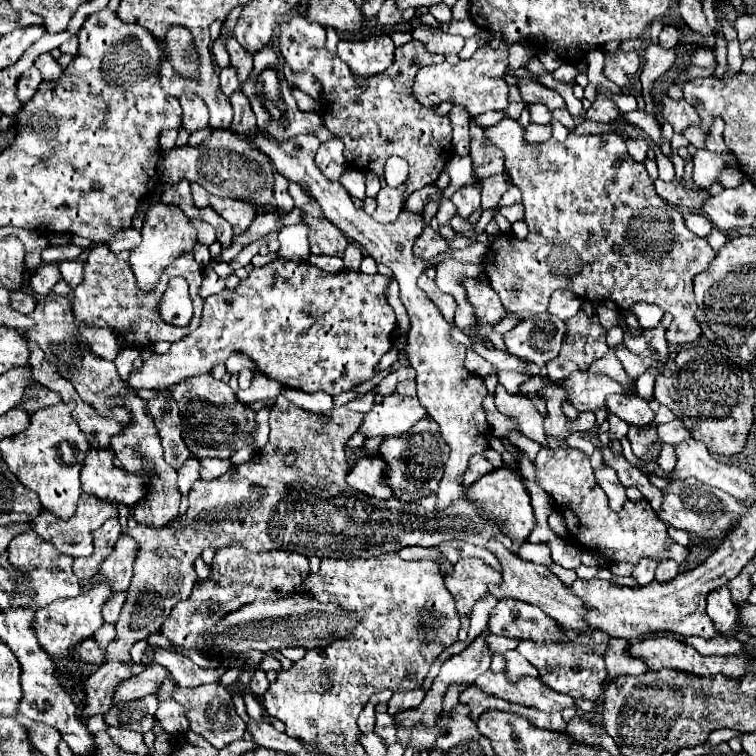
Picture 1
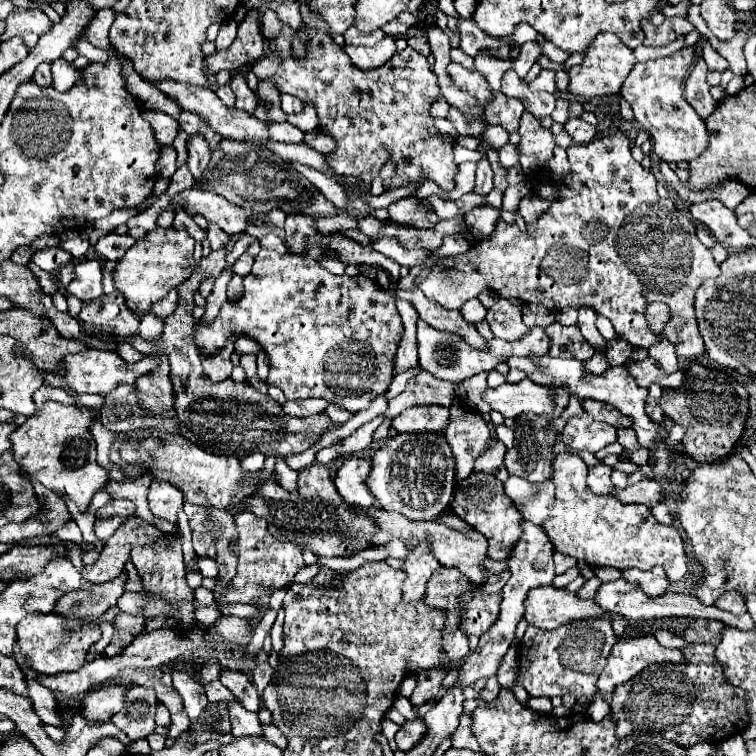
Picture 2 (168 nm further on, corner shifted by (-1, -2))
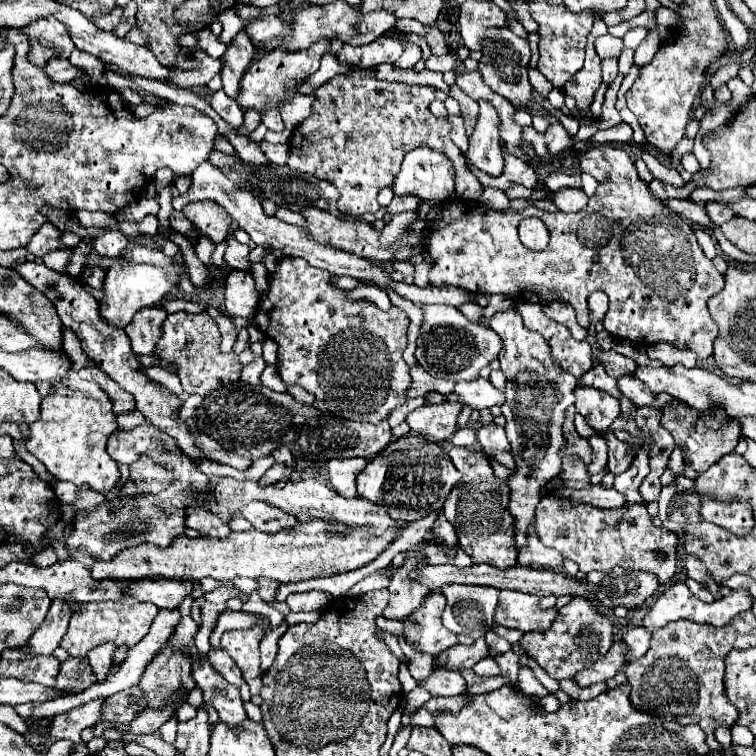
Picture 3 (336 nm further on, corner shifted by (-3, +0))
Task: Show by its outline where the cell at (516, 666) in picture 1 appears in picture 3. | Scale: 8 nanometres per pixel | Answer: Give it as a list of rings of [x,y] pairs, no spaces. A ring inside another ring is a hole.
[[[486,658],[486,660],[480,660],[476,666],[474,666],[474,672],[478,676],[496,676],[498,674],[498,664],[492,660],[492,658]]]

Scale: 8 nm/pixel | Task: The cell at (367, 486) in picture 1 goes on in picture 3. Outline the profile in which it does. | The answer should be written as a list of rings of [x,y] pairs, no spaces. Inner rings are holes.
[[[338,458],[328,462],[328,480],[332,488],[346,498],[356,496],[356,476],[368,462],[362,458]]]

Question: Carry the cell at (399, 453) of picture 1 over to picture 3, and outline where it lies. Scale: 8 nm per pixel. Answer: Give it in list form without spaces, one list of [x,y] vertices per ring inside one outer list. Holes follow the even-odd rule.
[[[406,436],[394,440],[376,460],[370,460],[368,466],[358,474],[358,496],[380,504],[386,512],[404,522],[414,522],[430,512],[442,510],[446,496],[452,486],[460,480],[460,472],[450,462],[444,448],[434,442],[424,440],[422,436]]]

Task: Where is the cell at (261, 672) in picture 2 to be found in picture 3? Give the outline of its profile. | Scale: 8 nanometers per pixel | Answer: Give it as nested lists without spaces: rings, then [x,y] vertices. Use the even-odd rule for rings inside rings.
[[[286,620],[278,626],[278,628],[272,628],[260,642],[260,658],[262,658],[262,670],[268,670],[270,664],[274,662],[276,658],[276,652],[278,652],[278,640],[282,638],[282,634],[286,632],[288,624]]]

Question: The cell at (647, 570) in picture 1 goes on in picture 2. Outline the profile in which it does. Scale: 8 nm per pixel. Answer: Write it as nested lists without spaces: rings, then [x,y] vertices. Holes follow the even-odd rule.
[[[616,580],[616,582],[606,582],[602,584],[602,588],[598,590],[598,594],[594,596],[596,602],[600,602],[606,610],[612,610],[616,614],[622,614],[626,620],[642,620],[642,618],[672,618],[672,616],[680,616],[680,618],[698,618],[709,620],[720,620],[724,624],[732,624],[732,626],[740,626],[744,630],[754,630],[754,622],[748,614],[742,614],[742,616],[734,616],[730,612],[724,612],[716,606],[704,606],[696,596],[686,596],[683,594],[666,594],[659,597],[646,596],[638,582],[622,582]]]

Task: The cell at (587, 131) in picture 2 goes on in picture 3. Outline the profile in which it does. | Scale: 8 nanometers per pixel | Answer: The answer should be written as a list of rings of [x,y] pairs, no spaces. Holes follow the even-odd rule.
[[[560,122],[550,124],[548,130],[544,132],[544,136],[546,136],[546,146],[548,146],[550,154],[558,154],[558,152],[562,152],[564,148],[568,148],[572,144],[572,138],[568,136],[566,128]]]

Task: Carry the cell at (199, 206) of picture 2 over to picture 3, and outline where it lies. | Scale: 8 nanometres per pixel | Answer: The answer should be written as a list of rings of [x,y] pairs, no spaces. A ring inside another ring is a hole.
[[[202,200],[202,202],[188,202],[182,208],[184,216],[192,222],[198,238],[206,236],[214,244],[220,244],[226,238],[228,230],[228,216],[214,204],[212,200]]]

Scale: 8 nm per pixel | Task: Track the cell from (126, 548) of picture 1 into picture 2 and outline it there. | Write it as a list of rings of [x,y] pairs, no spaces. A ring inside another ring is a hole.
[[[122,570],[120,576],[116,576],[114,580],[94,584],[88,592],[66,594],[56,604],[54,612],[60,612],[70,618],[68,628],[76,628],[82,620],[96,620],[102,614],[106,614],[112,606],[116,606],[118,598],[124,594],[126,580],[128,580],[128,572]]]

